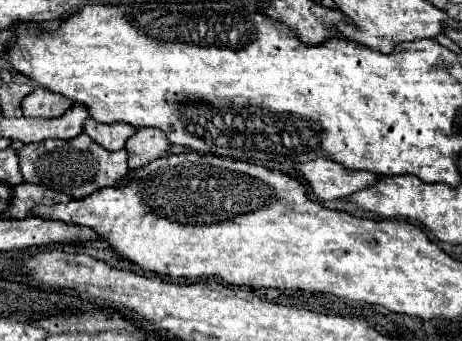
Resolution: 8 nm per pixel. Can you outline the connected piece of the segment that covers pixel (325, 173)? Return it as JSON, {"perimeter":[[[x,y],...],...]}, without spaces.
{"perimeter":[[[316,158],[304,164],[296,164],[296,172],[304,176],[312,194],[324,202],[346,198],[352,192],[372,186],[378,180],[378,176],[372,172],[348,170],[328,158]]]}

